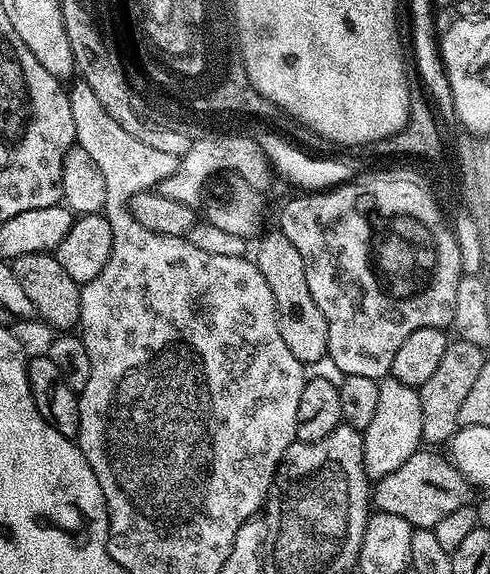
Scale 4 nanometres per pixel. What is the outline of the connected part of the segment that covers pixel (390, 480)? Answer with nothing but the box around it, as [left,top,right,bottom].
[373,449,473,529]

